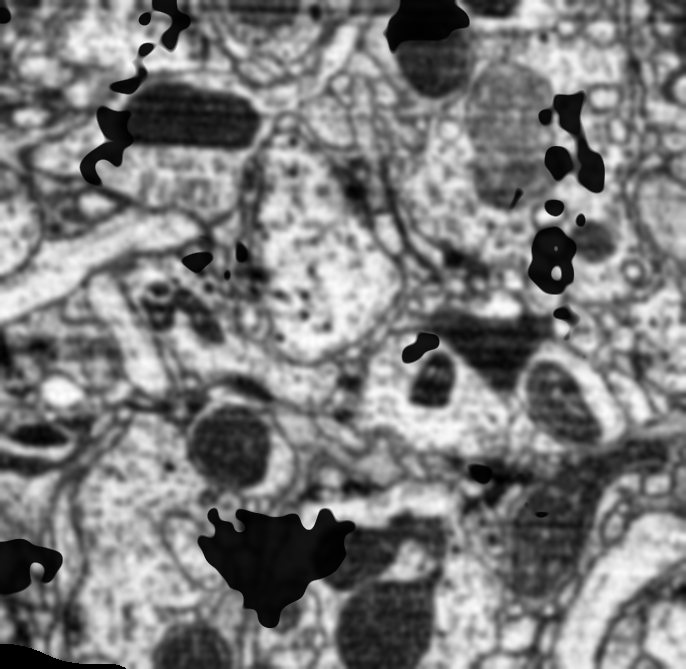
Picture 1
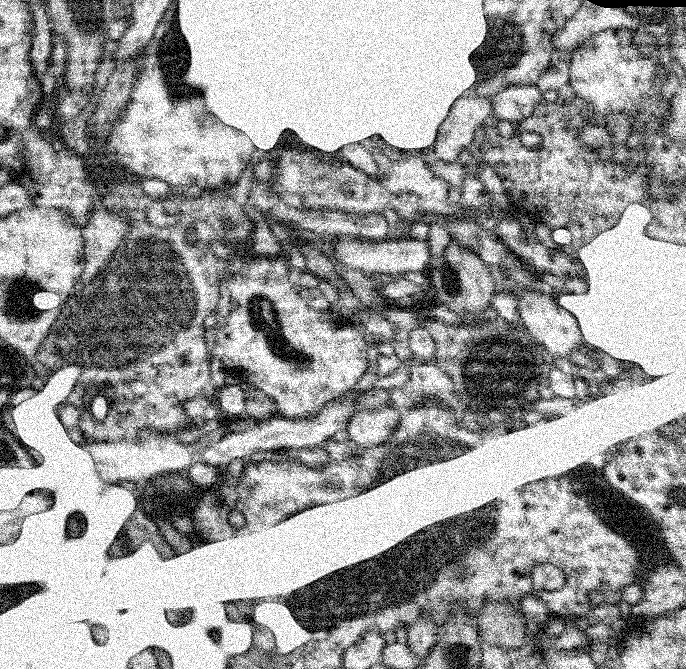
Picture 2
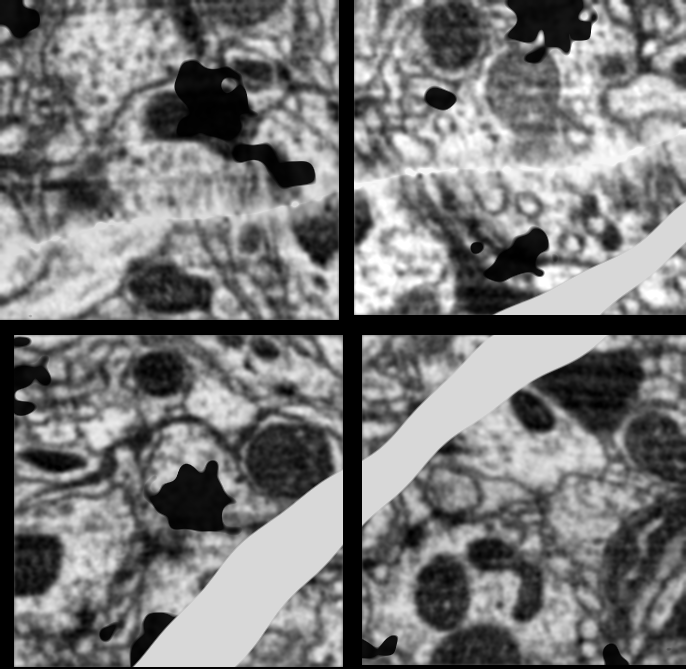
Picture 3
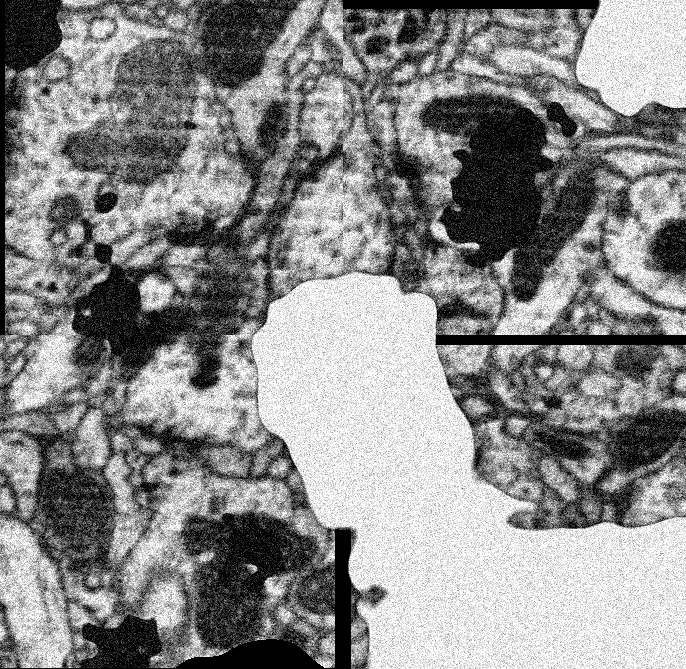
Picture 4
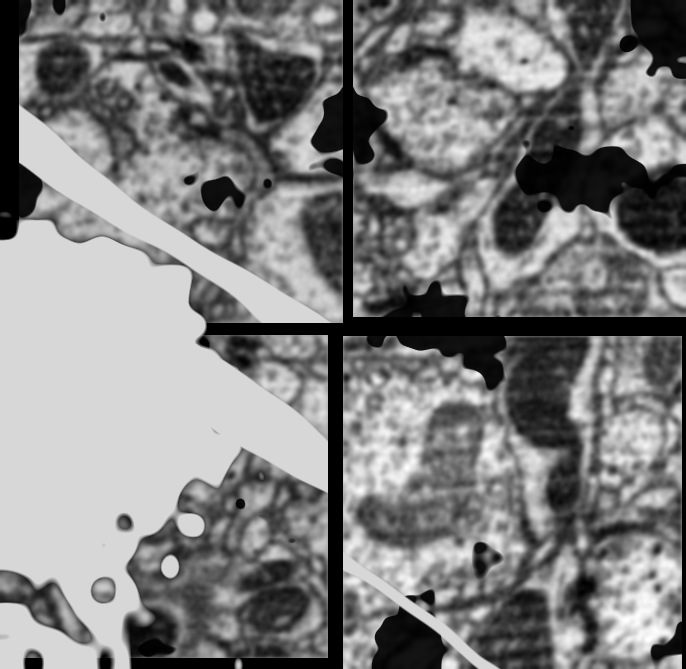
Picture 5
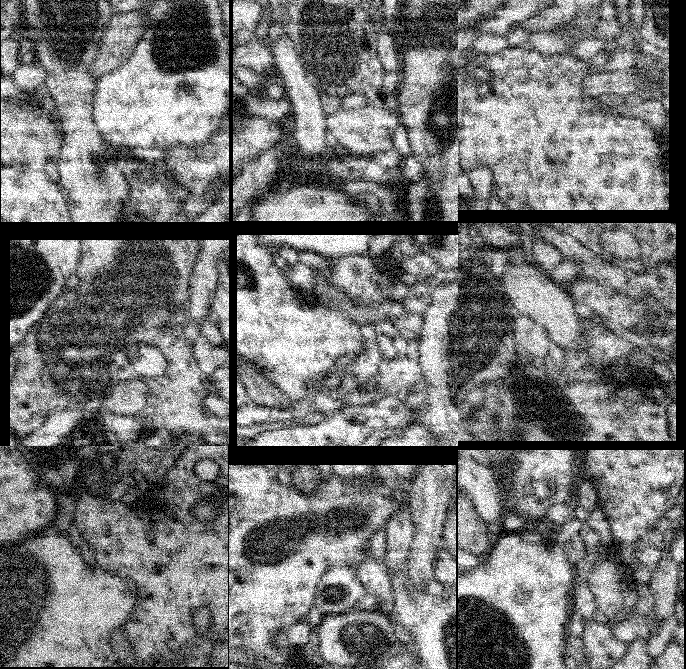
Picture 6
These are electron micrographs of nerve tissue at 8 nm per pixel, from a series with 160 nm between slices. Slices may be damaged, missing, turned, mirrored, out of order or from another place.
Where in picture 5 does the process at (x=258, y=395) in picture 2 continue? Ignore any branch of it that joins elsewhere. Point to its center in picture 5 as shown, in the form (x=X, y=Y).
(x=49, y=25)

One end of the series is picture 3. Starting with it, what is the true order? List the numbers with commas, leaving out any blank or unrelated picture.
3, 1, 4, 5, 6, 2

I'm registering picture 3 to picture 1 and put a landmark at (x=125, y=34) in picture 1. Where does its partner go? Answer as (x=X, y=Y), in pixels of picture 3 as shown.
(x=120, y=32)

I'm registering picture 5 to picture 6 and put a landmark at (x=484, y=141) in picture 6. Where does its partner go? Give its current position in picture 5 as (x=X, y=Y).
(x=482, y=478)

